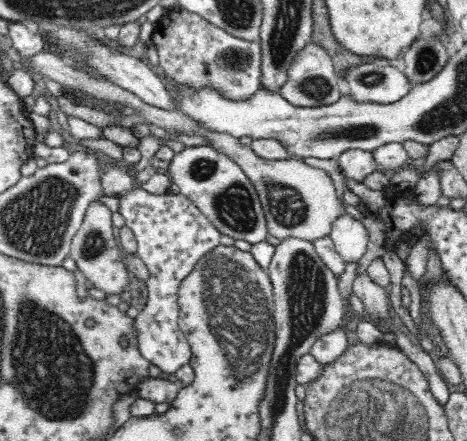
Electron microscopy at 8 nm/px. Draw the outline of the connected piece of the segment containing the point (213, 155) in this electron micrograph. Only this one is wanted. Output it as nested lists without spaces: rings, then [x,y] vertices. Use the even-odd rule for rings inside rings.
[[[209,145],[185,147],[170,160],[168,174],[186,196],[221,234],[249,244],[263,242],[268,228],[264,210],[255,187],[237,162],[221,154]]]

